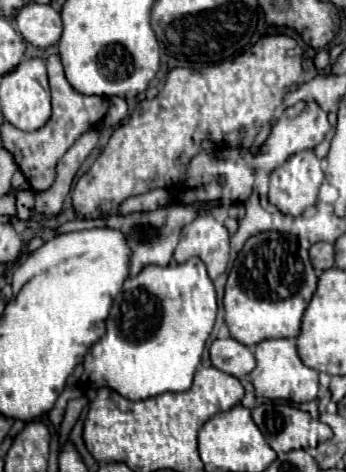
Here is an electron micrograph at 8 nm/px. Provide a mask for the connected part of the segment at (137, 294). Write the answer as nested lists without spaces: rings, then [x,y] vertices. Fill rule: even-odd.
[[[190,258],[184,264],[146,266],[136,278],[128,278],[124,282],[124,288],[106,320],[106,334],[84,358],[84,372],[80,378],[83,393],[94,393],[102,387],[108,387],[128,400],[146,400],[164,392],[188,390],[194,370],[200,364],[204,344],[214,328],[216,310],[218,304],[214,284],[208,278],[206,266],[200,258]]]

